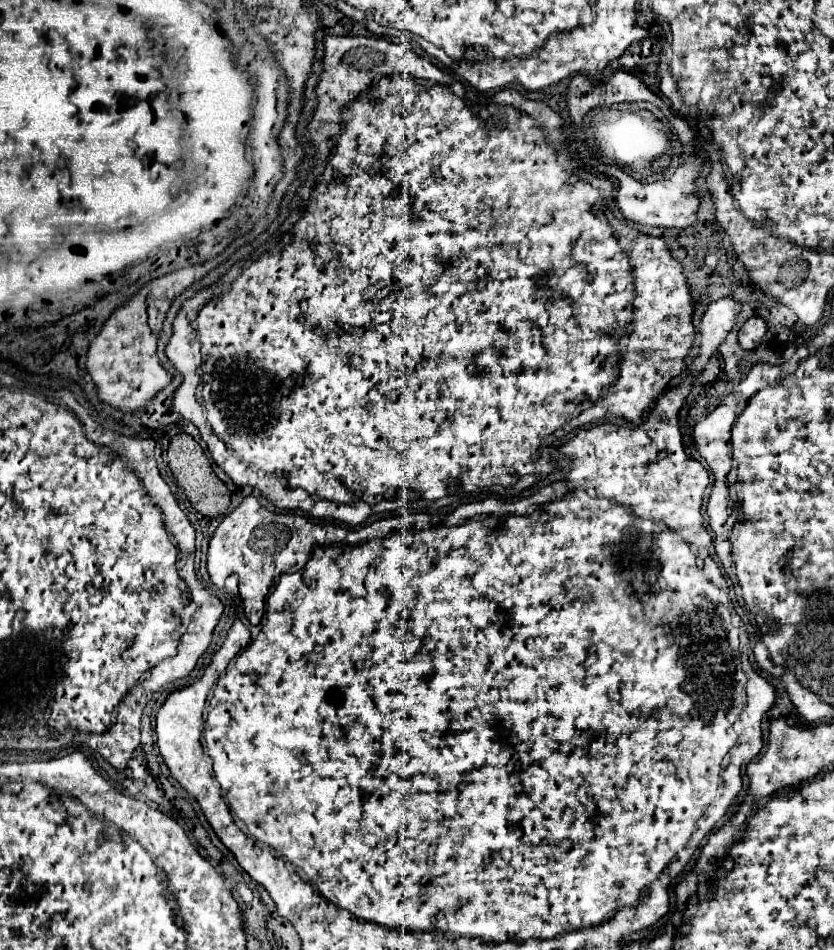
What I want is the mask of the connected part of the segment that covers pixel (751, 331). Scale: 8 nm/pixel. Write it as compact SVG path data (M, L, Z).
M751 316L741 328L739 328L739 344L743 350L755 350L757 344L767 334L767 322L761 316Z

